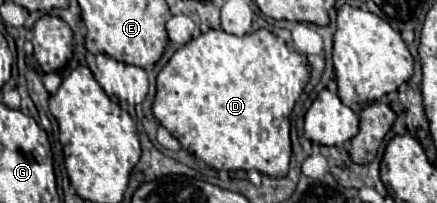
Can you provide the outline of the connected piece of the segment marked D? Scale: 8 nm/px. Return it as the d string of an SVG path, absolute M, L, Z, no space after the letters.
M210 29L206 33L202 33L200 37L192 39L190 43L182 45L172 57L170 61L166 63L166 67L158 73L158 79L156 79L156 97L154 97L154 103L152 103L152 115L160 121L162 127L166 127L170 131L172 137L176 137L180 141L180 145L190 151L196 159L204 161L206 165L214 167L214 169L244 169L244 171L250 171L250 169L256 169L260 171L262 175L268 175L268 177L286 177L288 175L288 167L290 167L290 155L292 155L292 149L290 149L290 113L292 113L292 107L294 103L298 101L304 85L308 83L308 77L310 77L310 65L308 65L308 59L306 55L302 53L296 53L296 51L290 51L284 43L278 41L278 37L266 29L258 29L254 33L246 33L242 37L236 37L236 35L230 35L222 29Z

